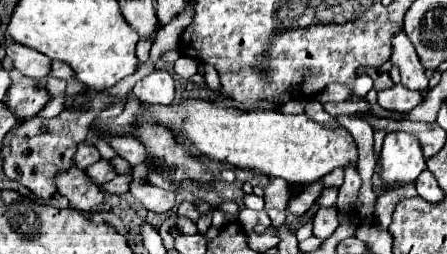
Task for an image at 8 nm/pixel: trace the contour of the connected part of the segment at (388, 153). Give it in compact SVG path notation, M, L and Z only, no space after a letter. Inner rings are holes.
M404 132L386 134L384 146L378 156L380 178L386 182L388 190L412 184L420 172L426 168L426 158L414 136Z

